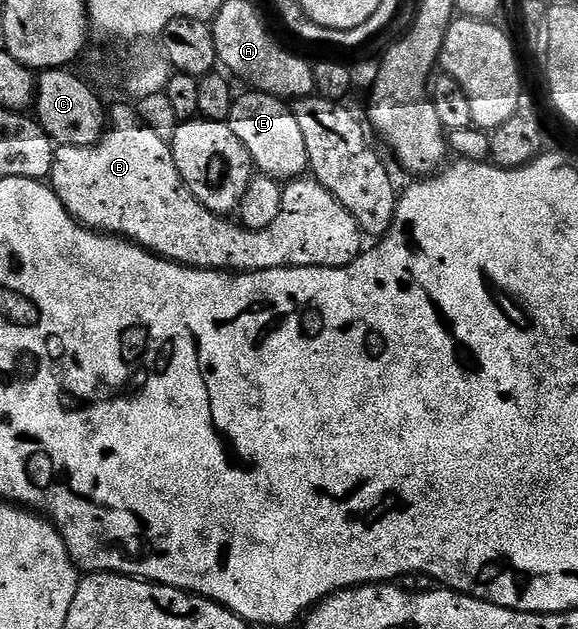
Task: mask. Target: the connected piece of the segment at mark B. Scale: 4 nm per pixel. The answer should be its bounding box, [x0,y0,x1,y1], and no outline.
[49,104,365,273]

